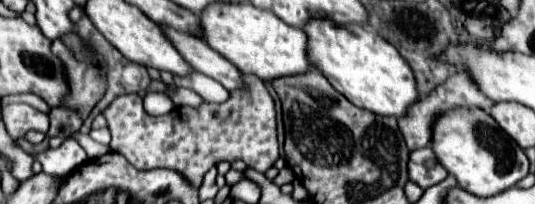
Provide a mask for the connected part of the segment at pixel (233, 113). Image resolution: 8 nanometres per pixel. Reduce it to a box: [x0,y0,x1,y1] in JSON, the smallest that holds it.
[105,75,279,187]

